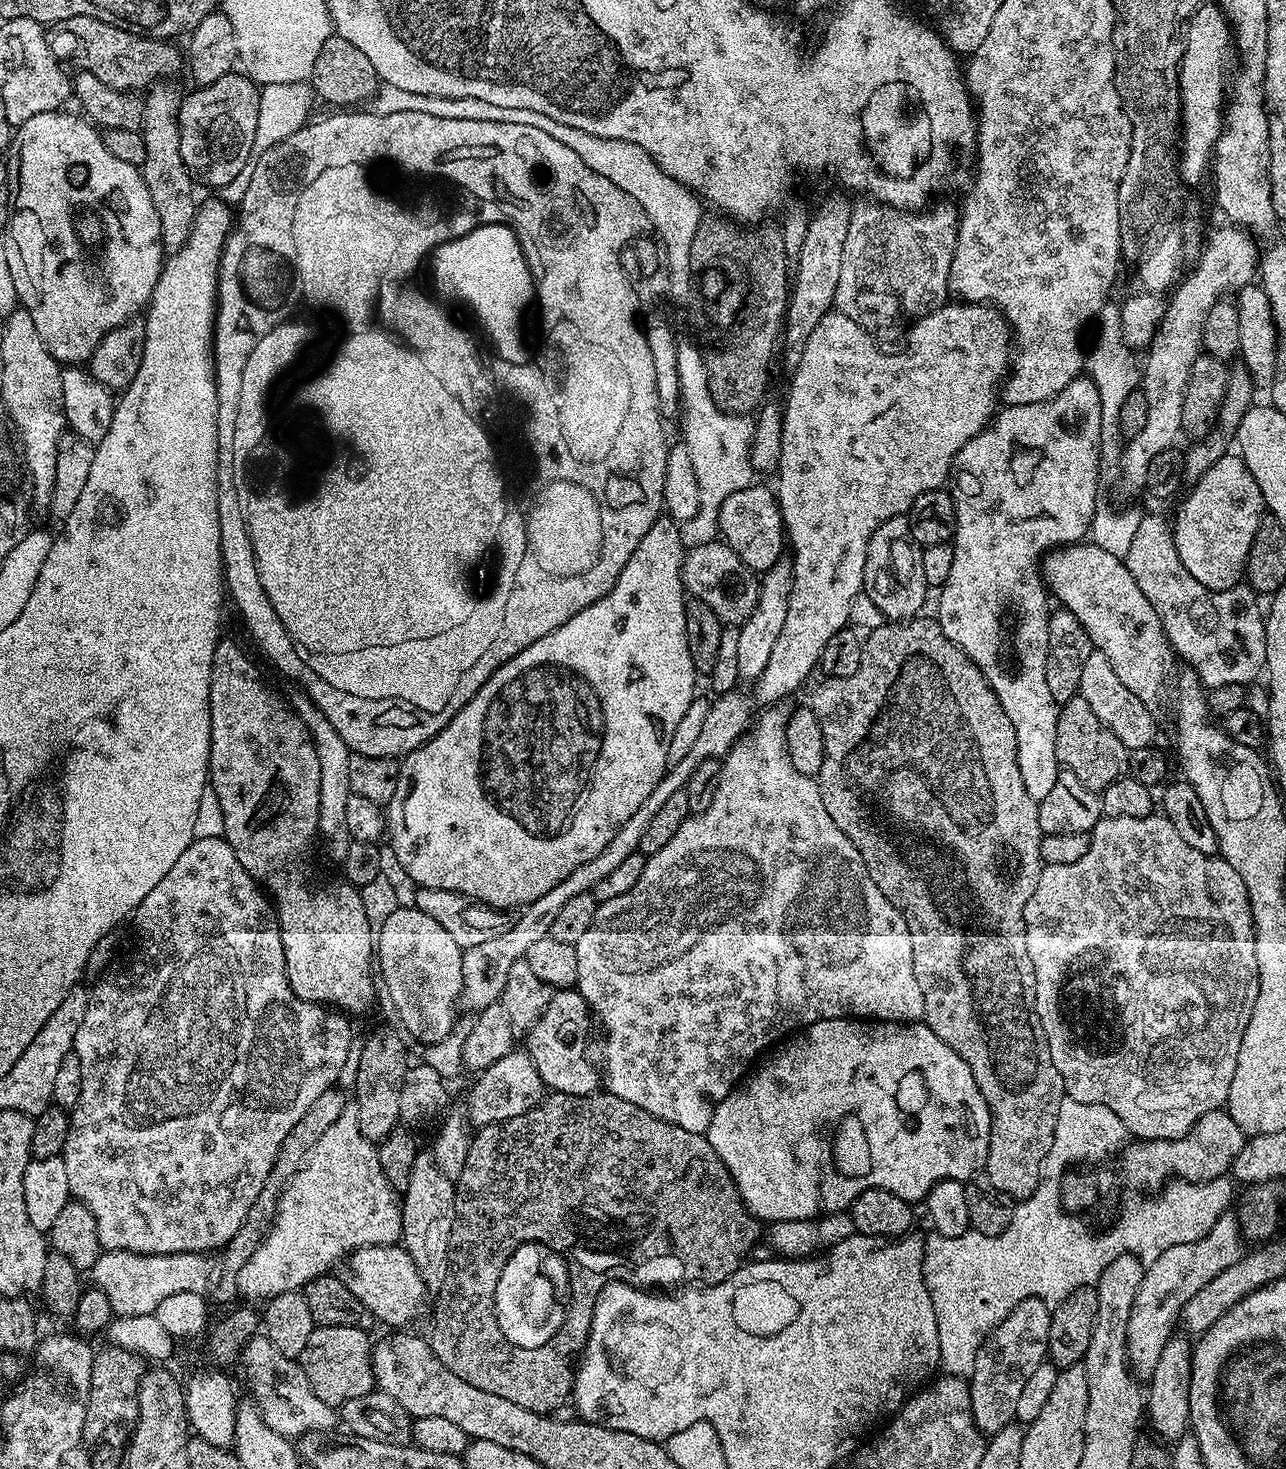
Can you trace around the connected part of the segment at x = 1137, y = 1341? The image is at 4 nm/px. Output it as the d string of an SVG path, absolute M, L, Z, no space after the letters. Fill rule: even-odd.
M1225 1214L1214 1222L1214 1226L1198 1242L1182 1242L1182 1246L1170 1246L1170 1250L1162 1250L1154 1263L1147 1265L1144 1269L1144 1277L1136 1291L1134 1298L1134 1310L1130 1310L1130 1322L1126 1326L1126 1346L1128 1347L1128 1366L1132 1370L1132 1375L1137 1378L1151 1377L1154 1366L1158 1366L1158 1358L1162 1358L1162 1350L1168 1345L1169 1340L1174 1335L1172 1327L1176 1324L1176 1319L1181 1319L1186 1302L1210 1282L1222 1270L1234 1266L1236 1262L1246 1255L1245 1237L1240 1230L1240 1221L1235 1215Z

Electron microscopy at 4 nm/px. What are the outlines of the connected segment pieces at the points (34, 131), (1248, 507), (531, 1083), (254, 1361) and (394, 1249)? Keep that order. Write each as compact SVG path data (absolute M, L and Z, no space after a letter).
M68 110L34 114L30 122L19 125L12 137L12 147L6 153L6 163L10 174L12 207L6 221L8 233L3 239L6 242L6 259L10 265L10 274L14 277L17 301L22 305L23 311L28 312L30 318L34 318L34 326L53 358L64 366L83 365L91 360L98 342L102 342L102 338L110 334L110 330L122 326L127 320L139 317L152 299L154 286L166 263L158 210L154 210L154 202L150 198L150 190L146 190L141 169L130 162L122 162L122 158L114 158L114 154L106 150L103 135L83 115L71 116Z
M1226 452L1218 462L1214 462L1191 488L1193 489L1183 502L1176 522L1174 518L1173 535L1177 554L1184 568L1204 586L1216 591L1230 589L1241 581L1247 567L1254 534L1266 512L1264 495L1258 490L1257 479L1246 466L1243 457L1235 453L1232 455L1232 452Z
M524 1050L507 1052L502 1058L498 1058L498 1062L494 1062L494 1066L479 1073L473 1080L476 1081L468 1092L466 1115L469 1125L476 1130L485 1128L487 1124L495 1124L498 1120L518 1118L518 1114L526 1114L526 1110L540 1103L546 1095L538 1066L534 1066Z
M257 1334L249 1338L242 1353L243 1362L248 1388L252 1391L251 1403L256 1405L270 1430L289 1438L299 1438L307 1432L326 1432L337 1427L337 1409L314 1394L299 1363L293 1357L281 1354L267 1336Z
M399 1243L366 1246L349 1252L339 1269L340 1281L362 1302L364 1311L371 1314L373 1321L389 1324L389 1329L400 1330L420 1312L426 1285L414 1258Z

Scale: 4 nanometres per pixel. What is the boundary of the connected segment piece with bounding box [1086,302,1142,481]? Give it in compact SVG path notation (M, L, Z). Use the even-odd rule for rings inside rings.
M1104 304L1100 315L1094 321L1094 335L1091 337L1090 351L1086 356L1086 372L1094 382L1100 399L1100 470L1105 481L1112 480L1115 476L1117 479L1121 475L1120 459L1126 443L1126 437L1120 429L1122 405L1142 384L1142 368L1136 356L1137 353L1128 347L1122 334L1120 304Z

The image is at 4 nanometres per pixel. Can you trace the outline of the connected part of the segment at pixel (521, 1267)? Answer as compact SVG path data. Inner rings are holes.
M523 1244L508 1257L496 1283L496 1317L502 1334L519 1348L540 1348L556 1334L557 1325L548 1324L556 1312L556 1292L552 1280L540 1269L541 1249L535 1244Z

